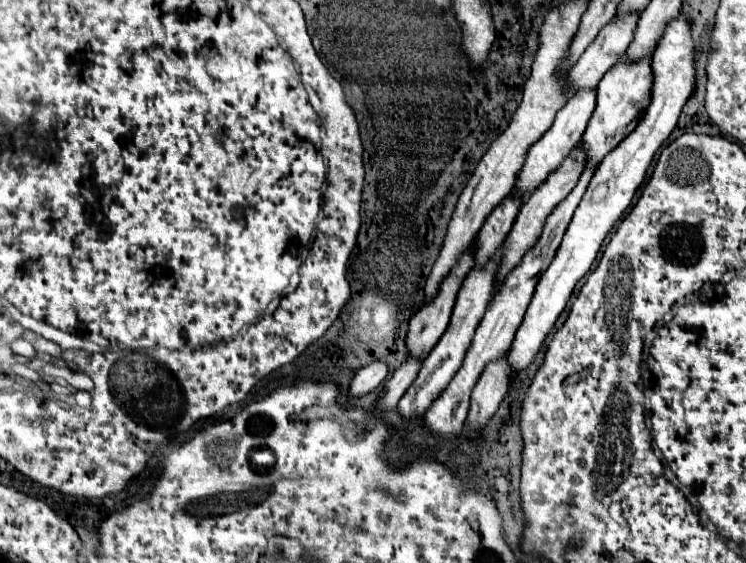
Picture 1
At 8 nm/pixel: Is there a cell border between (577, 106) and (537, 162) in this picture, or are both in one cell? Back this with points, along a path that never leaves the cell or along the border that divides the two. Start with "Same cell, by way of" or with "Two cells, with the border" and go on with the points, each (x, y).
Same cell, by way of (563, 121), (539, 160)

